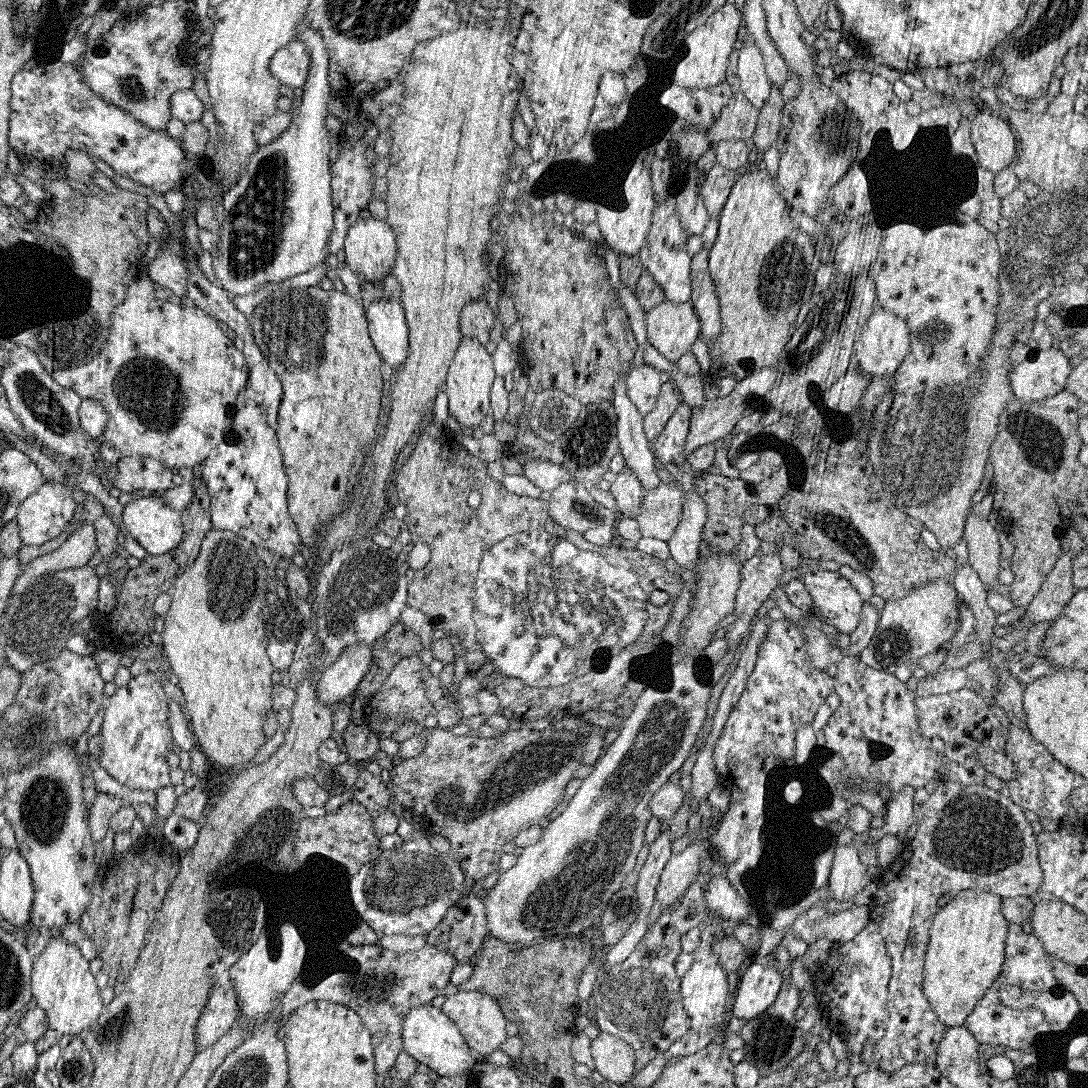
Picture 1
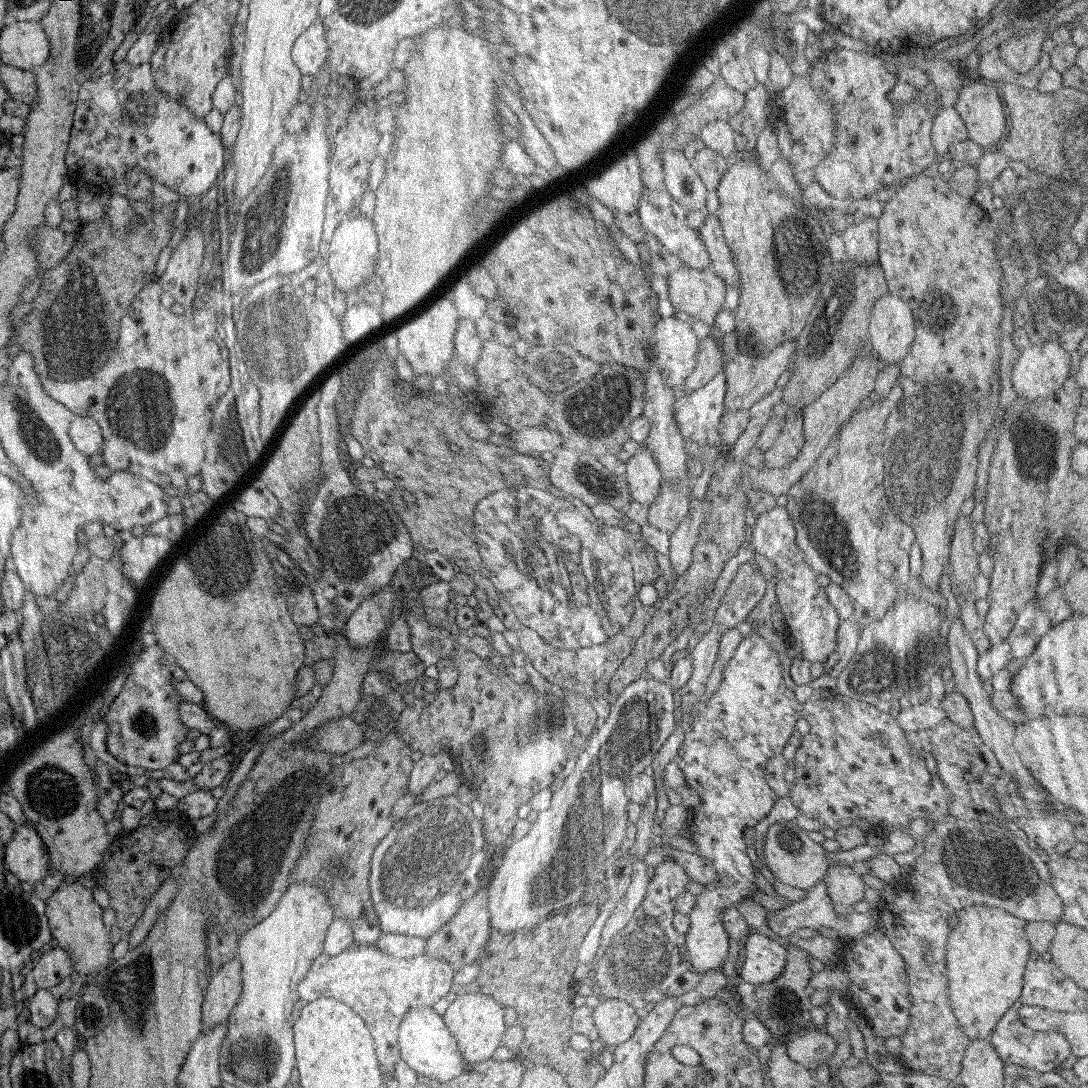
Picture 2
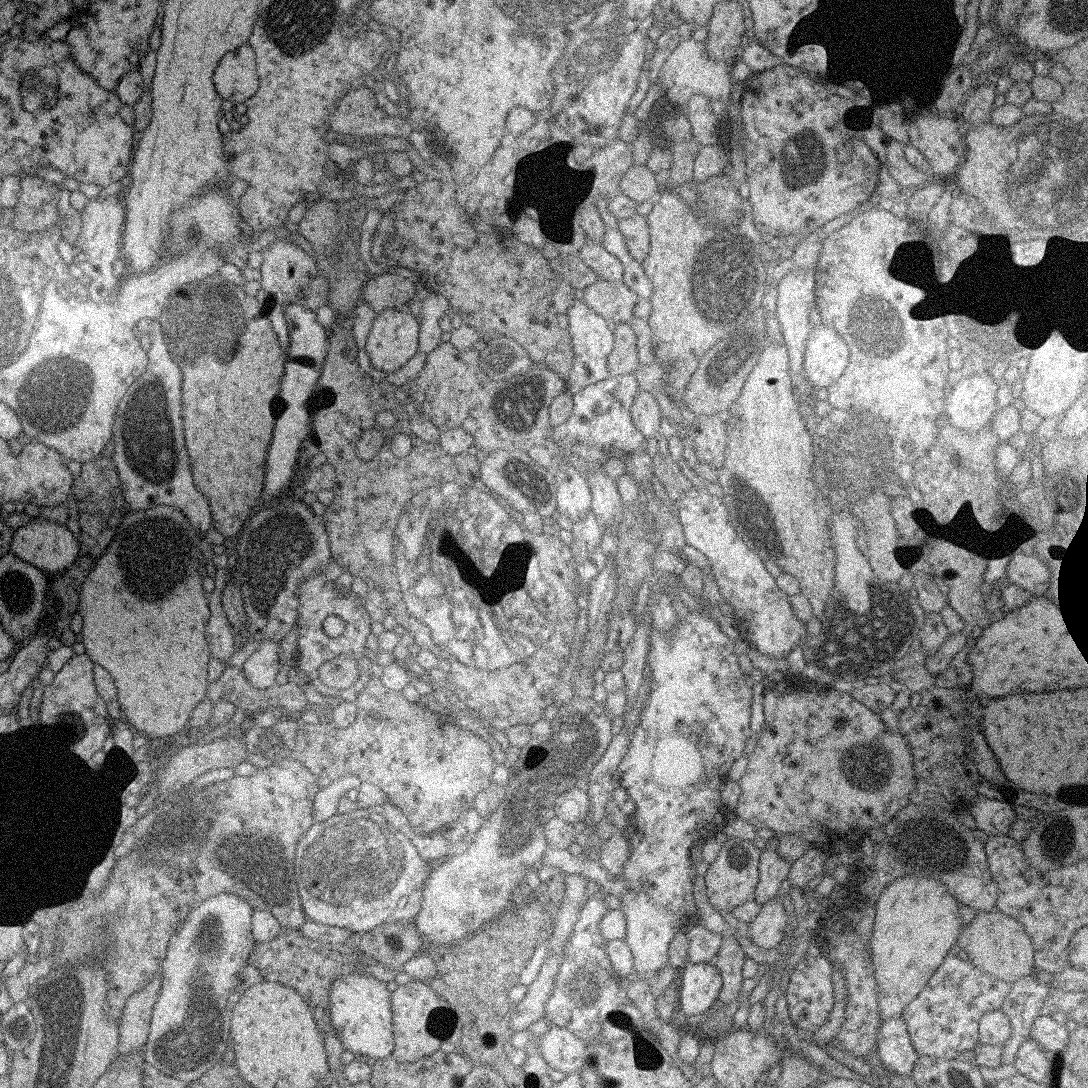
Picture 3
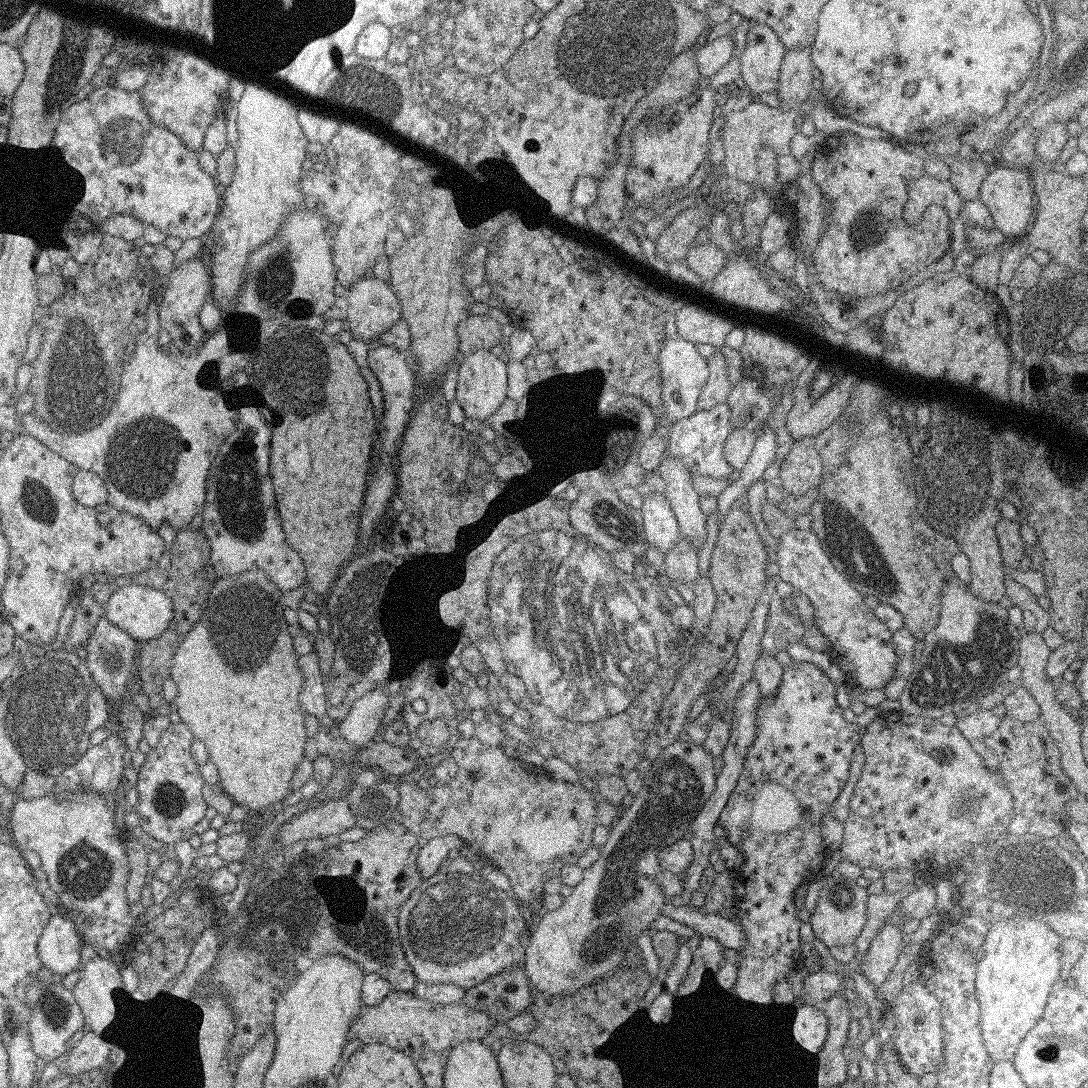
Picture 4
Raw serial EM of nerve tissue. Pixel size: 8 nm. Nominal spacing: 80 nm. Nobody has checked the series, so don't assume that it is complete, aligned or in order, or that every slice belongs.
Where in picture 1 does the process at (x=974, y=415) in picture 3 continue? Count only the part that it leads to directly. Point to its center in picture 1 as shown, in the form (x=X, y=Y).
(x=1045, y=374)

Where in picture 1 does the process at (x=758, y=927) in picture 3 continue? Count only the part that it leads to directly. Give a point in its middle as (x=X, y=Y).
(x=849, y=875)

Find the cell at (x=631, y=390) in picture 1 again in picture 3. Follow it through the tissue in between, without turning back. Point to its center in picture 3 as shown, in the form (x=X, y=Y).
(x=592, y=342)

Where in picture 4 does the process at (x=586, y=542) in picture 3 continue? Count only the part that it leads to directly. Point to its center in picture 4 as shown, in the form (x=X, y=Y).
(x=681, y=565)

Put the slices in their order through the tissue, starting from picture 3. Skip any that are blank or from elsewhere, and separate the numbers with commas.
3, 4, 2, 1

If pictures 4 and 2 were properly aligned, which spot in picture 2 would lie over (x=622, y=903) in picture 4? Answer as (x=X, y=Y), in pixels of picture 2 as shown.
(x=585, y=829)

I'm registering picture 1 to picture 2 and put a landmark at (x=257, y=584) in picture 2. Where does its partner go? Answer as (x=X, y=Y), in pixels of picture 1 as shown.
(x=254, y=618)

